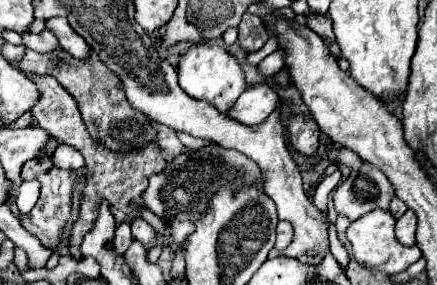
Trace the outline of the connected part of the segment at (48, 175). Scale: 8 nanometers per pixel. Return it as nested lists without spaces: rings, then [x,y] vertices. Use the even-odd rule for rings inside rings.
[[[51,158],[29,160],[27,164],[23,164],[21,178],[23,180],[37,180],[41,184],[41,196],[39,196],[37,204],[33,206],[33,210],[29,214],[21,214],[19,220],[21,220],[23,228],[27,228],[27,232],[37,236],[41,240],[41,244],[51,248],[51,250],[55,246],[59,246],[63,228],[71,220],[71,208],[73,208],[71,198],[73,198],[77,184],[79,184],[79,174],[81,174],[81,170],[61,170],[61,168],[57,168],[51,162]]]

